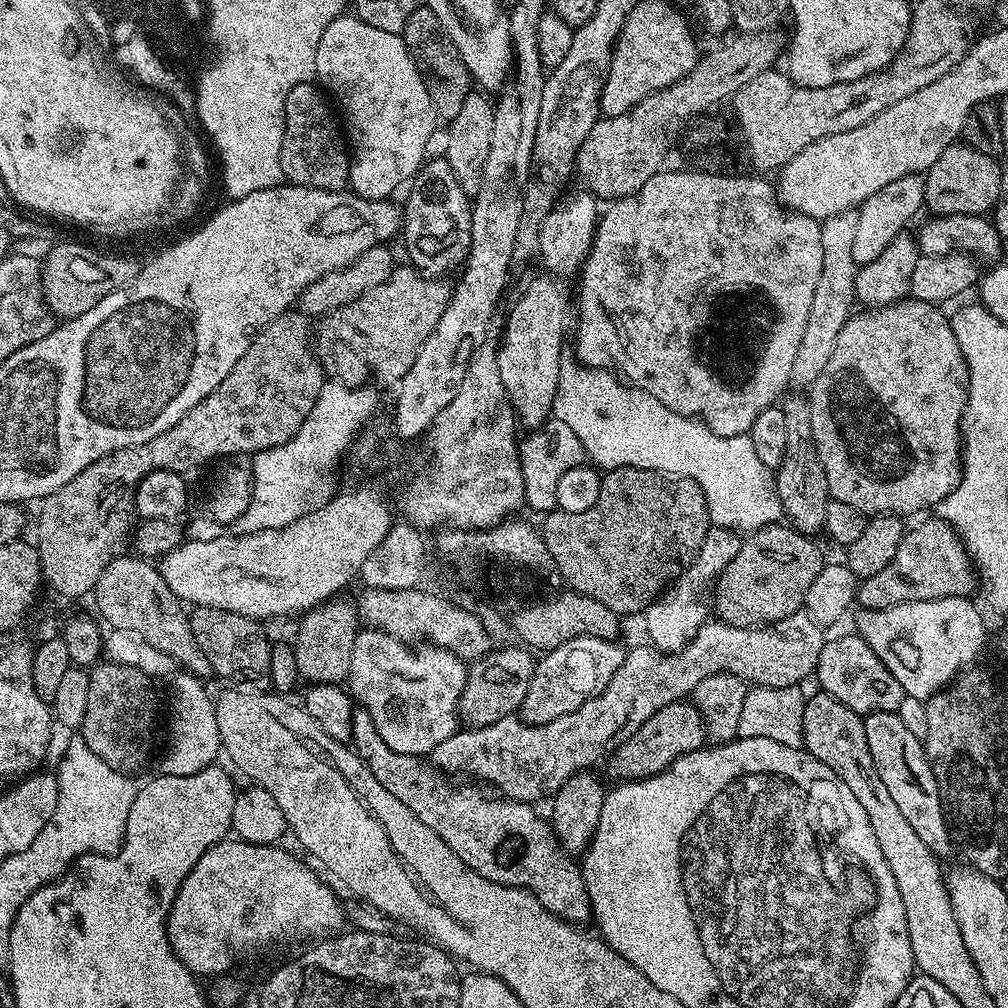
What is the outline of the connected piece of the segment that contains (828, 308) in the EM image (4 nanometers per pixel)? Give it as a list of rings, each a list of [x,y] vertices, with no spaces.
[[[853,210],[850,212],[839,212],[837,216],[831,216],[829,220],[823,221],[820,225],[822,230],[822,274],[818,278],[818,287],[814,289],[814,299],[810,305],[810,318],[806,321],[806,331],[802,334],[802,342],[798,342],[798,355],[794,358],[794,370],[792,371],[791,383],[797,384],[797,389],[807,389],[818,378],[818,374],[822,374],[822,369],[826,367],[826,362],[830,362],[830,354],[834,351],[834,342],[838,342],[838,330],[842,330],[842,326],[846,326],[849,316],[853,315],[854,307],[857,303],[856,299],[856,274],[858,265],[854,262],[854,233],[858,231],[858,211]]]

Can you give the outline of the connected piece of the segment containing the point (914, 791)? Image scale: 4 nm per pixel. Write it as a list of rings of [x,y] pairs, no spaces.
[[[869,712],[864,716],[864,725],[866,746],[870,750],[870,758],[874,758],[874,770],[878,770],[878,778],[882,778],[891,800],[906,817],[906,822],[910,822],[914,834],[918,834],[918,838],[930,846],[936,857],[945,858],[950,855],[954,852],[950,839],[950,821],[940,800],[940,787],[934,778],[923,740],[910,734],[898,712]]]

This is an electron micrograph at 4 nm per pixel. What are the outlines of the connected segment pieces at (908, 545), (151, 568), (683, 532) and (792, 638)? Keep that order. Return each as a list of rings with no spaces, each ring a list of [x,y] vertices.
[[[931,518],[924,520],[917,528],[909,527],[904,533],[902,542],[898,542],[898,551],[894,558],[878,574],[870,578],[860,580],[855,603],[864,610],[886,610],[890,606],[898,606],[906,602],[926,602],[938,598],[950,598],[951,596],[968,596],[974,588],[974,565],[968,551],[964,549],[964,542],[957,536],[952,525],[947,520]]]
[[[125,554],[113,559],[98,578],[92,591],[93,598],[100,612],[99,617],[106,624],[108,622],[111,629],[134,630],[150,646],[162,650],[175,663],[181,663],[189,675],[205,682],[215,677],[210,660],[202,654],[194,638],[191,617],[183,601],[167,585],[159,567],[145,557]]]
[[[614,468],[603,473],[598,499],[590,510],[582,510],[582,514],[570,514],[553,510],[543,517],[544,525],[539,525],[538,531],[544,537],[544,549],[548,552],[551,567],[556,567],[556,572],[565,580],[567,587],[573,592],[580,592],[583,596],[594,598],[594,602],[602,602],[606,610],[614,610],[617,616],[627,618],[635,614],[643,613],[644,609],[657,599],[675,581],[677,576],[682,575],[694,562],[698,550],[702,546],[702,538],[706,538],[710,527],[708,519],[708,507],[702,490],[688,476],[665,476],[662,472],[651,472],[641,468]]]
[[[801,610],[793,616],[787,616],[778,624],[757,626],[755,628],[735,628],[724,624],[719,618],[704,624],[694,639],[681,652],[657,652],[651,646],[645,648],[628,648],[624,654],[622,666],[610,678],[606,690],[594,698],[590,698],[578,710],[570,714],[562,714],[562,718],[554,718],[554,722],[545,724],[525,724],[515,715],[502,718],[490,726],[481,728],[465,727],[457,730],[446,742],[438,742],[430,754],[430,762],[445,774],[465,772],[465,777],[475,778],[485,785],[493,784],[499,795],[509,800],[520,800],[523,804],[532,804],[545,796],[551,798],[576,772],[591,769],[604,755],[615,753],[626,741],[662,706],[670,706],[676,700],[691,697],[694,686],[702,682],[702,678],[710,678],[710,674],[725,672],[742,678],[749,685],[762,688],[790,688],[803,685],[803,680],[815,673],[818,666],[818,654],[822,654],[822,646],[826,639],[825,629],[814,623],[807,612]]]

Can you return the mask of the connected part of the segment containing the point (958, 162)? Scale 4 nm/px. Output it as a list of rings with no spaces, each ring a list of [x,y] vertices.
[[[957,142],[942,150],[938,162],[923,173],[924,203],[929,213],[936,216],[953,216],[954,214],[970,214],[978,216],[988,214],[1001,203],[1000,187],[1004,184],[1004,176],[1000,173],[1001,161],[995,156],[982,154],[982,150],[974,150],[968,144]]]

